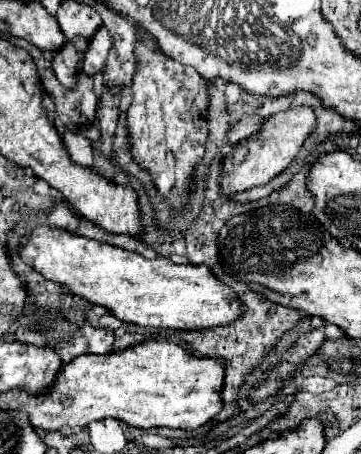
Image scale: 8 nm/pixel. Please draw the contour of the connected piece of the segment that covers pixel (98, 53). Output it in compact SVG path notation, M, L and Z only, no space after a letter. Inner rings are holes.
M103 26L101 30L97 30L97 34L91 38L89 48L85 52L85 60L83 60L83 72L87 76L95 76L99 72L103 72L105 64L107 64L107 56L109 50L113 46L113 38L107 32L107 28Z

